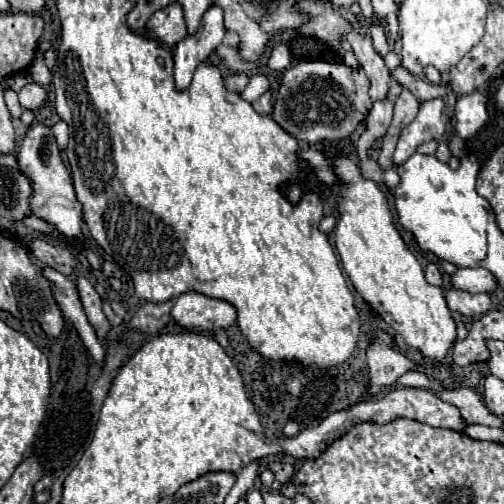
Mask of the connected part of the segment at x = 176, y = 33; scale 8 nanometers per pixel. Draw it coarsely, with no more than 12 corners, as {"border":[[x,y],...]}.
{"border":[[179,2],[155,12],[147,28],[167,46],[189,34]]}

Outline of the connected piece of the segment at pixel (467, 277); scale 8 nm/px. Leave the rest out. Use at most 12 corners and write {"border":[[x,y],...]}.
{"border":[[457,268],[449,284],[463,292],[493,292],[495,276],[485,268]]}

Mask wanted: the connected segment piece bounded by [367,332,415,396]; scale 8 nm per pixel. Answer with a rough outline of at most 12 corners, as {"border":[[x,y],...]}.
{"border":[[377,332],[367,350],[369,396],[413,370],[413,360]]}

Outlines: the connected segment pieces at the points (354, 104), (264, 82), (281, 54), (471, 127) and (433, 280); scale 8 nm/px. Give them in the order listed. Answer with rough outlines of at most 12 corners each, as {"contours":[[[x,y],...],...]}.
{"contours":[[[343,62],[285,70],[273,120],[315,146],[349,138],[369,78]],[[263,74],[251,76],[241,98],[255,102],[267,88]],[[283,42],[271,50],[267,66],[285,70],[291,62],[289,48]],[[483,92],[457,98],[455,134],[471,138],[487,120]],[[435,264],[425,268],[425,280],[433,286],[443,286],[443,276]]]}

